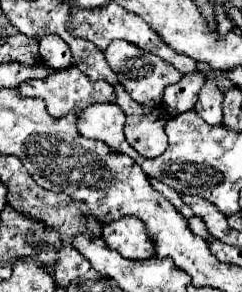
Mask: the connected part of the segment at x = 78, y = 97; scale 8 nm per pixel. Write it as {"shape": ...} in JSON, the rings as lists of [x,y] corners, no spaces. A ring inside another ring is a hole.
{"shape":[[[69,67],[63,71],[55,71],[47,79],[33,79],[19,85],[17,91],[25,97],[41,97],[47,103],[47,109],[53,117],[63,117],[65,113],[73,113],[73,109],[85,109],[93,103],[111,103],[113,101],[113,87],[105,81],[89,81],[77,67]]]}

